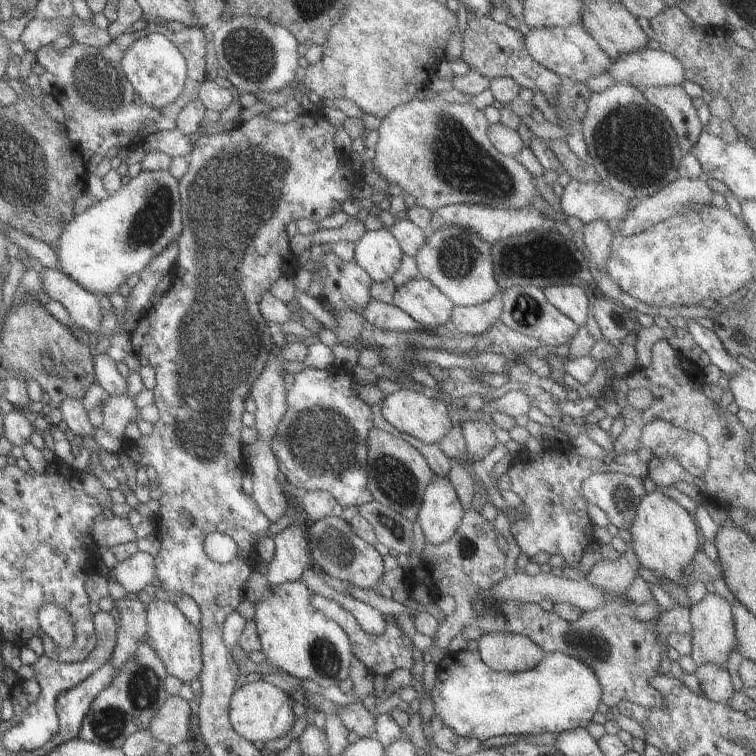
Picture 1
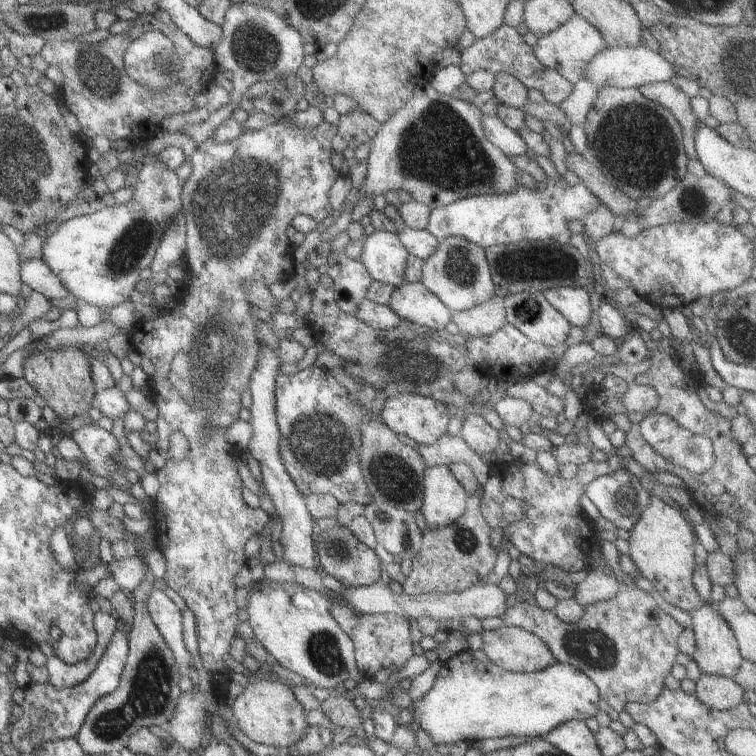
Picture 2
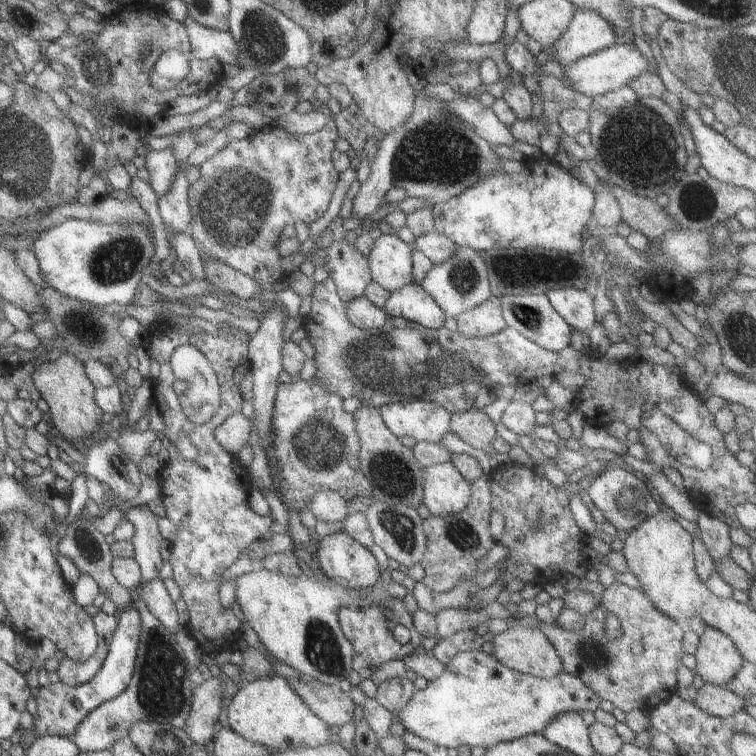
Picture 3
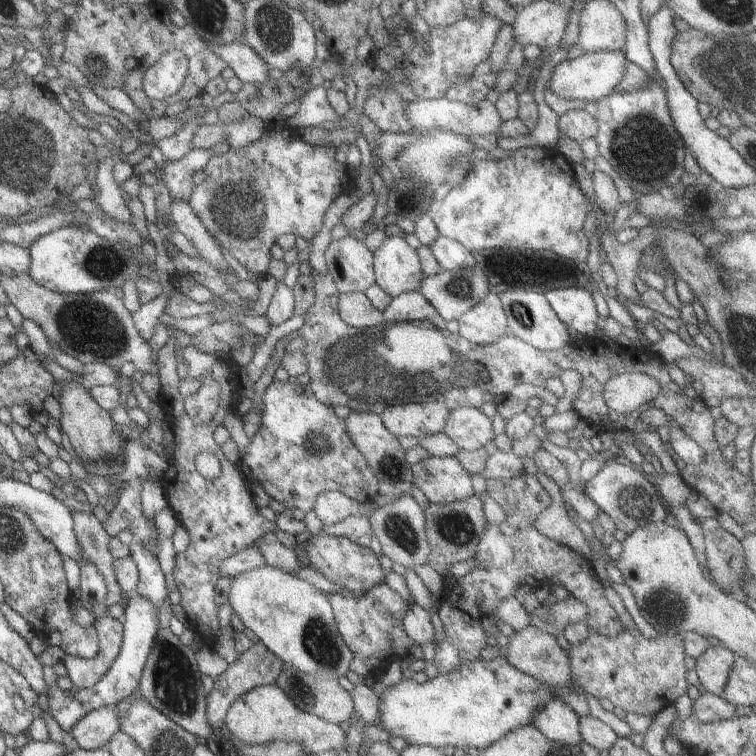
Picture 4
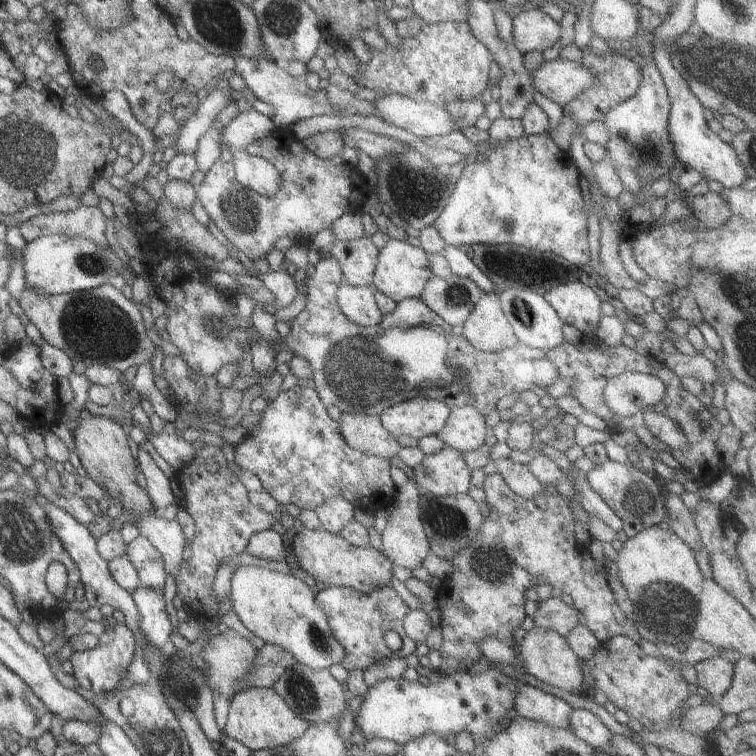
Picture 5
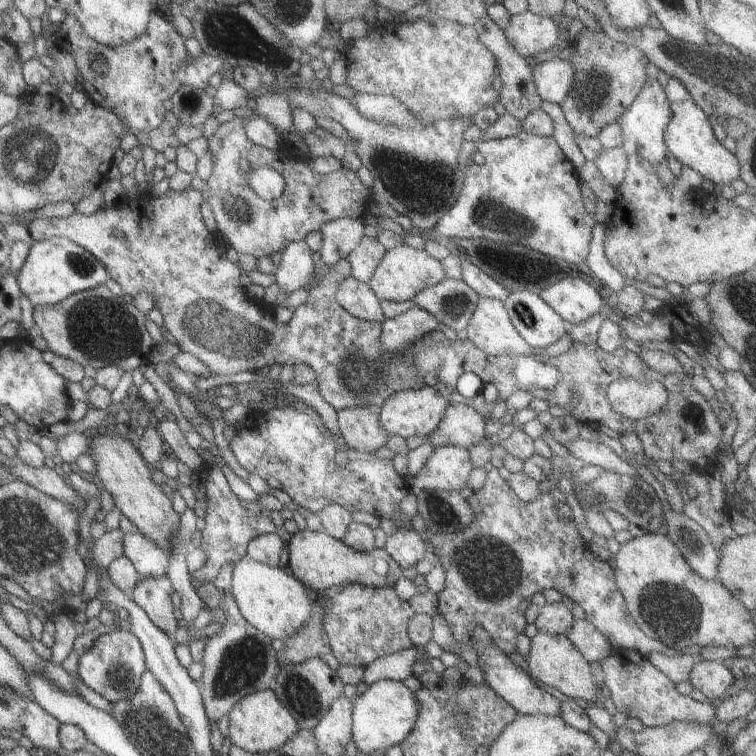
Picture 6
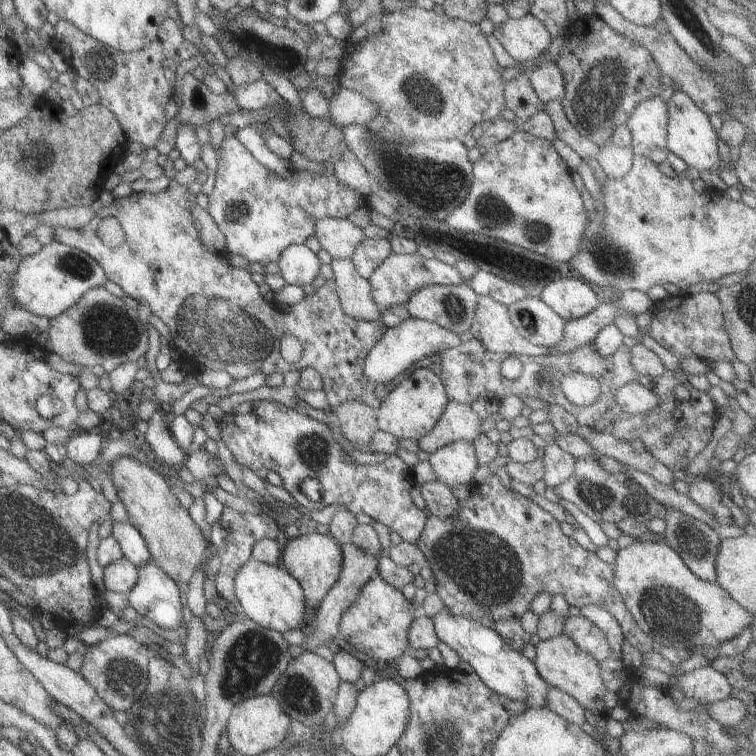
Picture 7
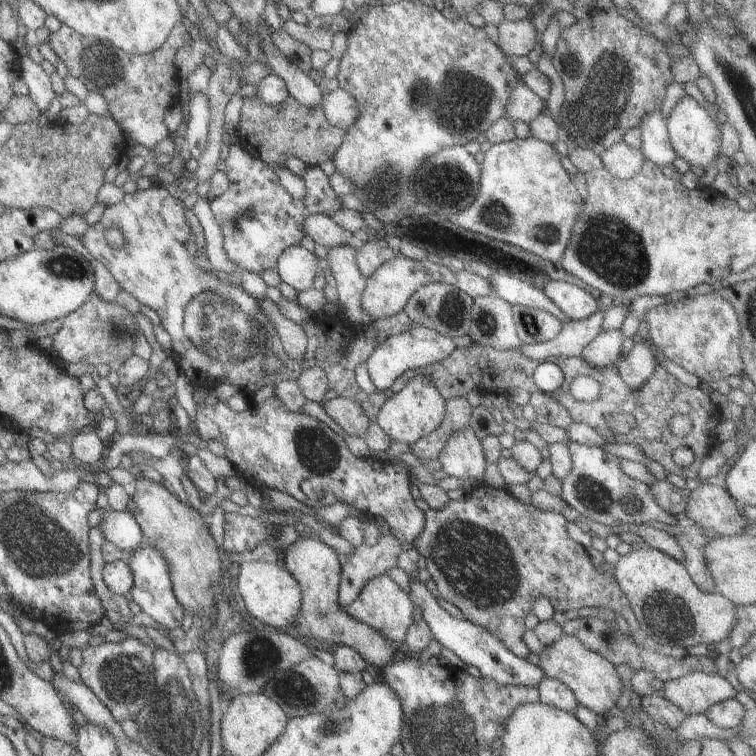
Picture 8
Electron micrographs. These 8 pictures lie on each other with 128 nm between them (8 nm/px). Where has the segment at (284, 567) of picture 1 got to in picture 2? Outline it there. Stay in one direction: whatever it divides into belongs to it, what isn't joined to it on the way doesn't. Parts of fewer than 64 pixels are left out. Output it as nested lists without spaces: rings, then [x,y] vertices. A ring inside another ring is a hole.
[[[261,343],[260,346],[254,369],[248,380],[247,392],[249,392],[251,399],[248,406],[250,414],[248,423],[252,428],[252,433],[246,448],[260,466],[260,482],[265,489],[265,494],[273,503],[274,512],[279,519],[280,534],[278,542],[283,549],[283,555],[279,560],[291,566],[313,569],[317,568],[316,550],[313,542],[316,527],[312,523],[310,514],[307,512],[304,497],[302,494],[299,494],[291,477],[287,474],[278,451],[280,434],[276,425],[276,414],[274,411],[274,380],[277,376],[277,370],[281,367],[281,361],[275,351],[271,351],[271,349]]]

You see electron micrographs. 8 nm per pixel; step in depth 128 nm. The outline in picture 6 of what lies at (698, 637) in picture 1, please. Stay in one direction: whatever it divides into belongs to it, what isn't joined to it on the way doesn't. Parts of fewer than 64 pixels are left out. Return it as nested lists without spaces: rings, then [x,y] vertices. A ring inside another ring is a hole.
[[[705,660],[695,662],[688,676],[690,686],[699,690],[709,701],[724,698],[725,690],[734,679],[723,663]]]

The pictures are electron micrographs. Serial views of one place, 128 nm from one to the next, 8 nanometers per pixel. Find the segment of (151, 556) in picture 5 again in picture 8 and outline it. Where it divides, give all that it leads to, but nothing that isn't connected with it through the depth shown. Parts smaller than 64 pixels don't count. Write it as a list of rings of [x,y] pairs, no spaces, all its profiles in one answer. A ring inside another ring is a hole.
[[[108,507],[104,510],[103,518],[96,527],[103,534],[106,542],[123,550],[127,556],[133,554],[143,544],[139,526],[128,511],[115,512]]]

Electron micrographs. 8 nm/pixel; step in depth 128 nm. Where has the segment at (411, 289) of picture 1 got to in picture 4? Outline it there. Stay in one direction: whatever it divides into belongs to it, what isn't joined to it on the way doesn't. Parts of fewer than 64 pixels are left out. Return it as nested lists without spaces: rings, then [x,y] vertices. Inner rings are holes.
[[[407,291],[391,297],[381,311],[384,324],[428,320],[434,327],[445,329],[446,322],[417,291]]]

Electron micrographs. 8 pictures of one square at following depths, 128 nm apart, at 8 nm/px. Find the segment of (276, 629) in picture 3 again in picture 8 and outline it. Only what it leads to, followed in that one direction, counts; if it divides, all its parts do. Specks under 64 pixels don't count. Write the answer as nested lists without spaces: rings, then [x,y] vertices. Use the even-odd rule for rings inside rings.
[[[264,561],[239,562],[235,580],[237,592],[243,599],[249,616],[273,629],[294,624],[295,616],[301,606],[302,595],[299,584],[284,567]]]

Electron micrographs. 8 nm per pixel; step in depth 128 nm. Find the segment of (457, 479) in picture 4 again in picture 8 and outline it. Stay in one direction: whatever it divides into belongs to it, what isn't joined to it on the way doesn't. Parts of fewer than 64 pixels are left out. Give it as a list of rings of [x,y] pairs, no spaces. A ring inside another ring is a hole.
[[[468,427],[453,432],[447,438],[447,442],[437,456],[437,461],[441,465],[439,470],[447,476],[478,482],[482,482],[483,472],[487,466],[480,440]]]

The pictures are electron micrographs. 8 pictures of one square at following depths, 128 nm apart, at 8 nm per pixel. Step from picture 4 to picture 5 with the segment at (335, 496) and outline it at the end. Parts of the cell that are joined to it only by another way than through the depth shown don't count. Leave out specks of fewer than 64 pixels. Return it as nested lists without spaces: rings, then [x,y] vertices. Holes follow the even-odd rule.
[[[329,497],[316,506],[314,512],[321,529],[338,534],[343,526],[353,519],[353,508],[354,506],[344,498]]]

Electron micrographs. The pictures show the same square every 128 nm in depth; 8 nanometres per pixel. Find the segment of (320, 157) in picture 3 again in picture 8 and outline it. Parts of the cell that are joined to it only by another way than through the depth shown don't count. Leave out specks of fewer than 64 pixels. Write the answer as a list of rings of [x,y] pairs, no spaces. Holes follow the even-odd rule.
[[[238,143],[229,145],[223,164],[224,168],[222,171],[227,176],[228,187],[227,189],[224,188],[222,194],[219,194],[208,203],[215,222],[221,229],[223,250],[227,255],[227,260],[233,262],[239,269],[260,275],[267,268],[275,268],[279,254],[289,246],[300,244],[299,242],[305,236],[305,232],[303,232],[305,218],[315,214],[331,216],[333,212],[337,212],[341,208],[339,196],[331,190],[327,180],[328,177],[323,174],[317,165],[306,166],[305,170],[303,170],[300,178],[303,180],[305,194],[303,198],[295,199],[291,198],[279,184],[271,167],[246,152]]]

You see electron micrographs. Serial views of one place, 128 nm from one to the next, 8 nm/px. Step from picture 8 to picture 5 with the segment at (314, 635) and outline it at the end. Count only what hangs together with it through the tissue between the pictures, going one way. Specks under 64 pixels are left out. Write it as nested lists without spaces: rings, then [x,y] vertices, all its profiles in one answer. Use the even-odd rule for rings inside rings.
[[[303,528],[296,532],[291,542],[299,573],[309,582],[322,582],[329,587],[349,587],[360,593],[387,585],[393,578],[392,562],[371,546],[356,547],[345,542],[339,534],[323,529]]]

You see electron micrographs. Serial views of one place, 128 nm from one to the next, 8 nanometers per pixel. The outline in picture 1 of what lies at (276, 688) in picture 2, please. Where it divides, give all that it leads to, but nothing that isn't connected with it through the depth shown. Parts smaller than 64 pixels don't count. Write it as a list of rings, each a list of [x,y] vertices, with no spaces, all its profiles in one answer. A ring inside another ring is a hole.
[[[262,679],[243,683],[232,692],[228,702],[228,719],[231,728],[245,740],[252,743],[269,742],[281,738],[289,732],[296,716],[291,711],[292,698],[278,687]]]

